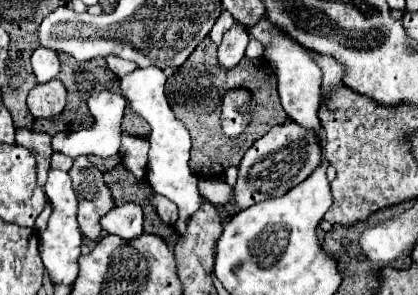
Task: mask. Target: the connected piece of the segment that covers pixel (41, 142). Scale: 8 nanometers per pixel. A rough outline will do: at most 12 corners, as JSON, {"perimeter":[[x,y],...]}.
{"perimeter":[[16,130],[16,144],[34,152],[38,186],[50,170],[50,134]]}

